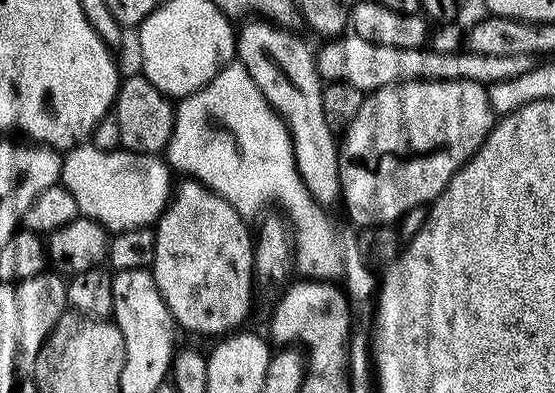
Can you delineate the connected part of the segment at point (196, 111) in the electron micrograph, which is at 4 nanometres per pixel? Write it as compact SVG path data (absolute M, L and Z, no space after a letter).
M227 64L211 81L201 86L201 90L182 97L175 104L175 125L171 140L167 143L165 159L176 173L183 172L179 174L201 181L206 188L225 198L229 206L233 206L233 210L245 218L266 213L270 204L283 206L282 213L292 230L293 268L300 277L332 282L341 280L347 294L352 297L372 299L376 295L378 275L361 258L355 236L339 230L326 213L328 211L309 194L297 170L287 124L271 109L265 94L261 94L257 82L249 78L249 70L245 70L243 64Z

